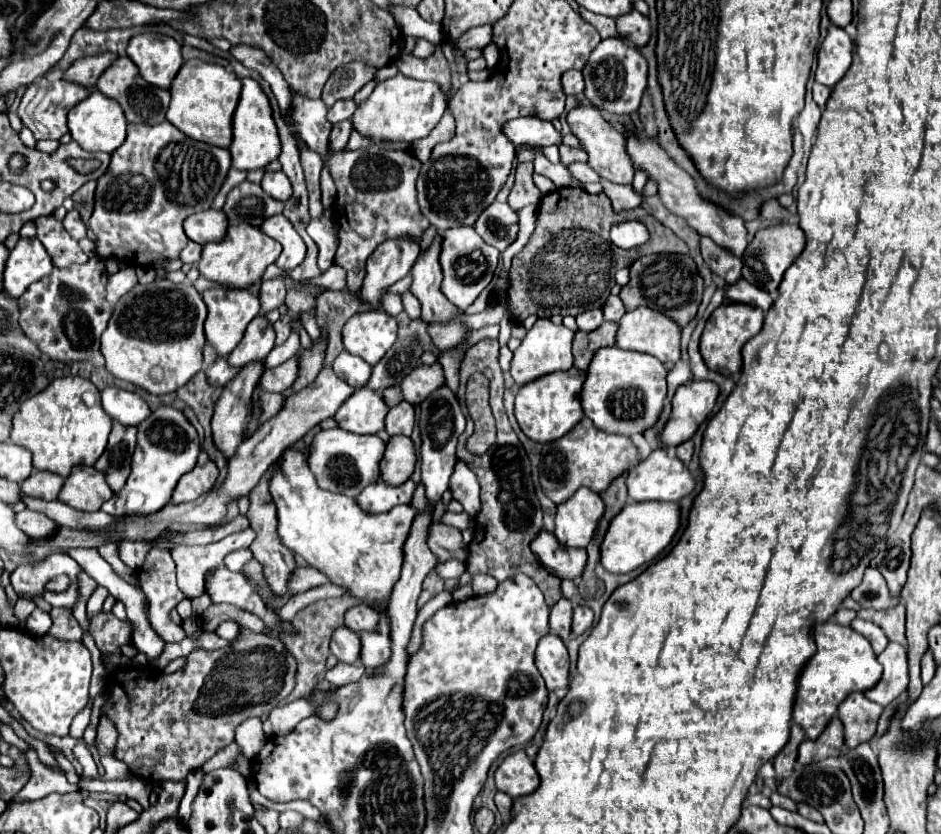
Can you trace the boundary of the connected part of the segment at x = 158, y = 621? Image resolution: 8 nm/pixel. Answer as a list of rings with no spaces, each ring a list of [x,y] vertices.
[[[150,549],[148,555],[146,555],[146,561],[141,568],[140,573],[140,587],[144,589],[146,597],[148,597],[148,603],[150,603],[150,609],[148,609],[148,621],[150,621],[150,627],[166,641],[166,643],[178,643],[186,637],[184,629],[180,625],[176,625],[170,617],[170,611],[182,601],[186,599],[186,595],[182,595],[182,591],[178,589],[176,585],[176,565],[170,557],[170,551],[166,549]]]

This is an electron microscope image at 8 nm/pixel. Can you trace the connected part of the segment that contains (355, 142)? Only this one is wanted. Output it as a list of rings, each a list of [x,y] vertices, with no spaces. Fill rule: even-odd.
[[[354,131],[354,133],[350,135],[350,141],[348,141],[348,145],[346,145],[346,151],[364,149],[364,147],[368,147],[368,145],[372,145],[372,141],[368,141],[368,139],[366,139],[366,137],[362,137],[358,131]]]

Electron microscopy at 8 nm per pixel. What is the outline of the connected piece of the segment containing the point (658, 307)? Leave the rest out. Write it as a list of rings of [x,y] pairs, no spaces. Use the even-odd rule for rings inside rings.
[[[646,255],[632,263],[630,267],[630,283],[622,287],[620,299],[624,301],[624,307],[628,311],[634,311],[636,307],[650,307],[654,311],[660,311],[674,319],[680,327],[688,325],[690,319],[694,319],[700,301],[702,301],[704,281],[696,269],[696,263],[690,255]]]

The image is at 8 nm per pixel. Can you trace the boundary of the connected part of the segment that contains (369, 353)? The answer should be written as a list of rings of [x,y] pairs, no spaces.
[[[360,311],[344,327],[344,345],[348,353],[376,365],[396,341],[396,317],[386,311]]]

